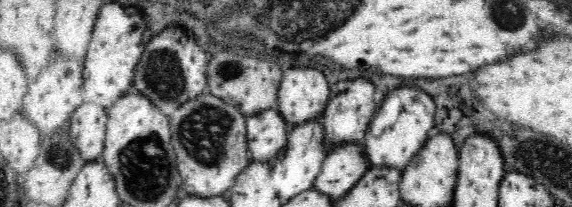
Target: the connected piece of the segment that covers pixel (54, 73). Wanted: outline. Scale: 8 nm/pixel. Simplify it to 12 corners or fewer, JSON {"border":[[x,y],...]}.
{"border":[[56,54],[28,85],[26,120],[62,131],[81,96],[83,64]]}

